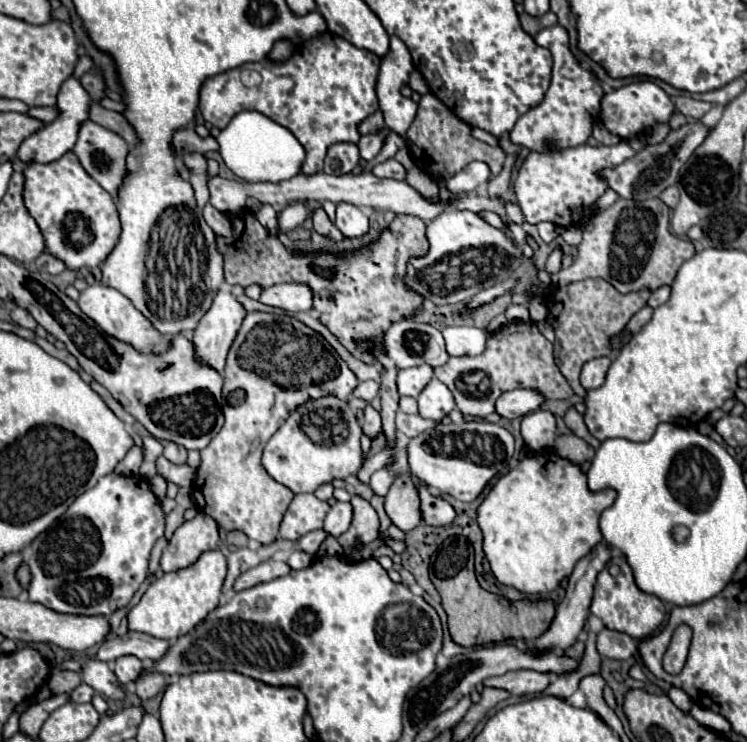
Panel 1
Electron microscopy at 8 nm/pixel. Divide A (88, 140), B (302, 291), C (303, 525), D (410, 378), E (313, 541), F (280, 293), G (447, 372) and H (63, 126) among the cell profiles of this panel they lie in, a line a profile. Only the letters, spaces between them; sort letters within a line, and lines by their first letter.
A
B F
C
D
E
G
H

